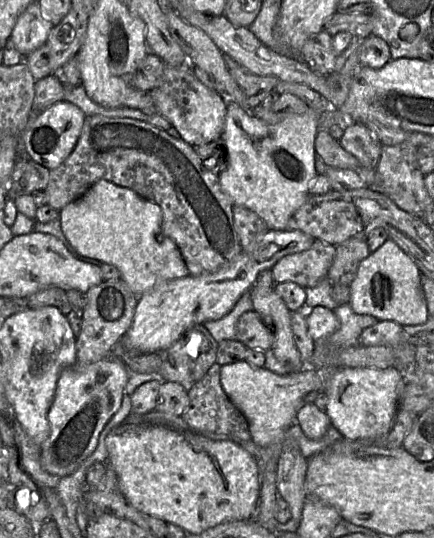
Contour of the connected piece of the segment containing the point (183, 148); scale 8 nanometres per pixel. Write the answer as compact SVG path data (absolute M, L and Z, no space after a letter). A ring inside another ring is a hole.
M86 116L79 139L71 154L57 168L50 170L45 192L48 204L60 211L80 198L96 181L107 180L127 187L141 197L158 204L163 212L162 231L178 246L189 275L213 273L235 259L242 251L233 219L233 203L222 191L219 175L207 170L194 146L167 131L134 118Z

